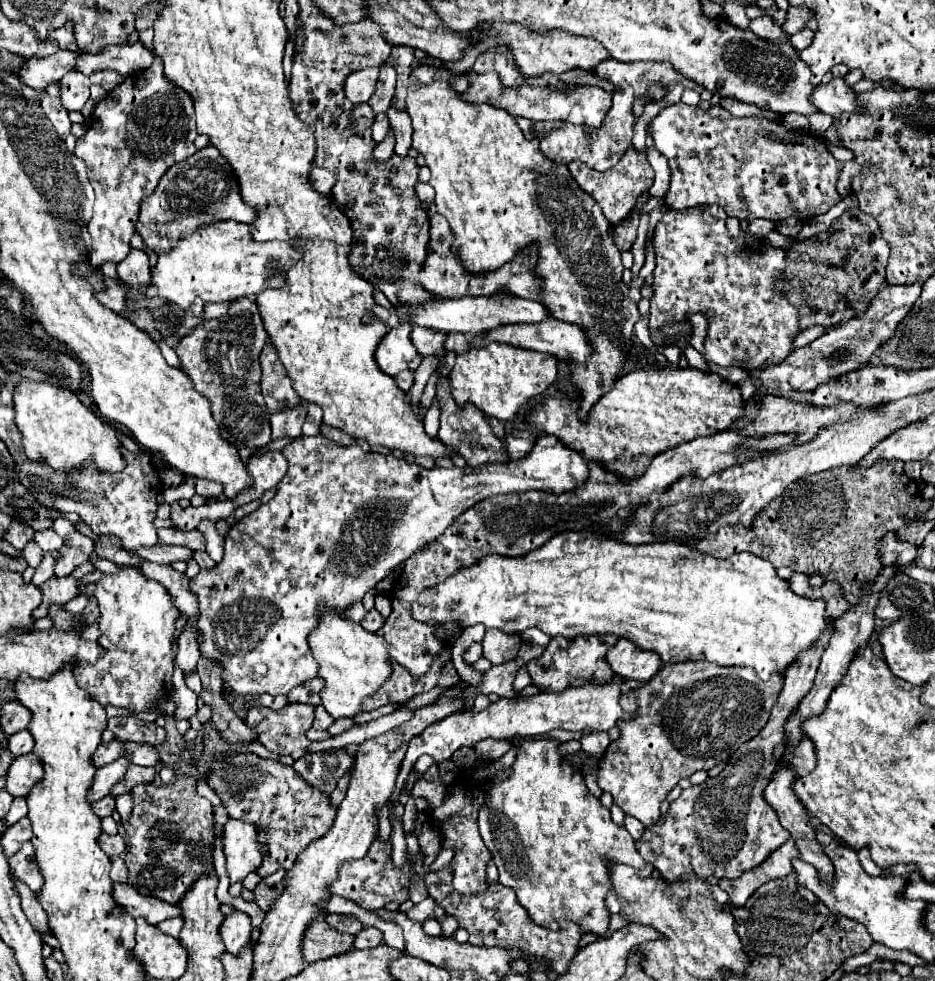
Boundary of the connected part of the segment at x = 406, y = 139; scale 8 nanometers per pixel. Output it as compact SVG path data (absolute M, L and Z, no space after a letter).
M393 104L389 106L387 116L389 116L389 122L391 122L391 132L397 138L395 152L405 156L409 152L409 146L411 146L411 118L409 118L405 108L397 110Z

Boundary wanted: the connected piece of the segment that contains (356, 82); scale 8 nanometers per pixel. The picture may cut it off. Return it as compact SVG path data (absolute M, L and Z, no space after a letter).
M355 70L345 78L345 94L353 104L367 102L377 88L377 70Z

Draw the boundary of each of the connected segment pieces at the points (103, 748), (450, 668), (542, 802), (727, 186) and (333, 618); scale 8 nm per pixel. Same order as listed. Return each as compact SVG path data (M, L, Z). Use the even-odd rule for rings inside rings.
M113 738L111 742L101 744L97 748L97 754L93 756L93 762L97 762L97 766L105 766L109 762L115 762L123 752L125 752L125 742L121 742L119 738Z
M447 660L445 662L445 666L441 668L441 676L439 676L439 684L437 684L437 688L449 688L449 686L453 686L453 684L457 684L461 678L459 678L459 674L457 674L457 670L455 670L455 666L453 666L453 662L451 660Z
M533 740L521 742L519 746L521 750L513 764L513 774L505 782L489 788L487 802L479 810L479 832L489 850L493 850L499 882L515 890L519 904L539 926L559 930L559 920L571 920L579 924L585 934L605 936L611 918L605 906L609 888L613 888L611 864L629 864L639 878L649 878L655 868L639 856L631 834L623 826L617 826L601 800L589 792L583 778L579 778L581 772L565 764L565 758L557 752L557 742Z
M681 102L661 110L651 120L649 130L653 132L655 148L671 166L671 188L665 200L675 210L695 204L719 204L727 216L735 216L739 220L767 218L771 222L781 222L789 216L809 220L825 214L831 206L841 202L841 194L835 184L843 170L843 162L835 160L825 148L825 140L811 132L789 132L783 124L765 118L719 118L719 106L703 110Z
M337 614L321 616L317 630L309 634L309 646L319 664L319 676L325 680L321 704L333 718L353 718L363 712L365 698L373 696L393 674L389 642L379 634L367 632L361 624L339 618Z

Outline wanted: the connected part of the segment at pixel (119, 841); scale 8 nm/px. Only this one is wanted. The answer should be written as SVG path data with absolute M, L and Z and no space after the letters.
M103 834L101 840L97 840L97 842L99 842L101 850L105 850L105 854L111 856L111 858L125 856L125 852L127 852L127 842L125 842L125 838L121 834L117 834L117 836Z

